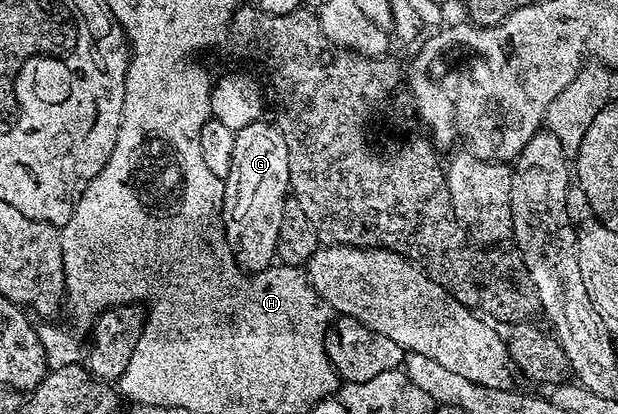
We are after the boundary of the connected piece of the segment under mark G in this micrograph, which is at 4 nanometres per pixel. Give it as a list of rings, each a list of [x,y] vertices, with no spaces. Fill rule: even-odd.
[[[259,120],[236,131],[234,147],[230,150],[230,171],[224,174],[224,232],[234,259],[246,272],[266,270],[275,265],[280,219],[284,217],[284,204],[290,194],[288,144],[284,144],[280,128],[273,121],[266,121]]]

